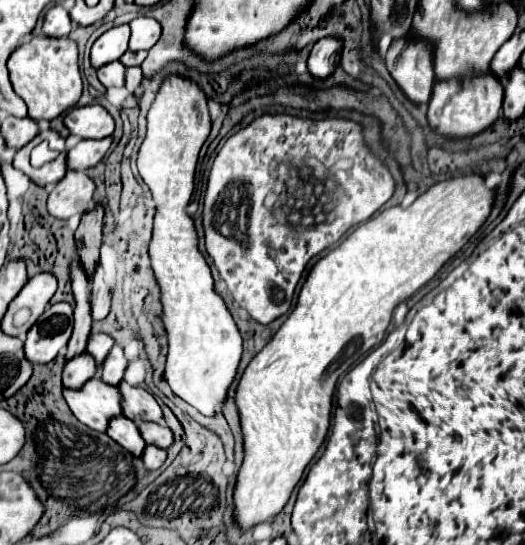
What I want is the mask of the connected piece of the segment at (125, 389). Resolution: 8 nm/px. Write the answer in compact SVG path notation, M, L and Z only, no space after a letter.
M127 382L119 384L119 390L123 392L123 412L133 422L163 422L163 410L143 388L129 386Z

